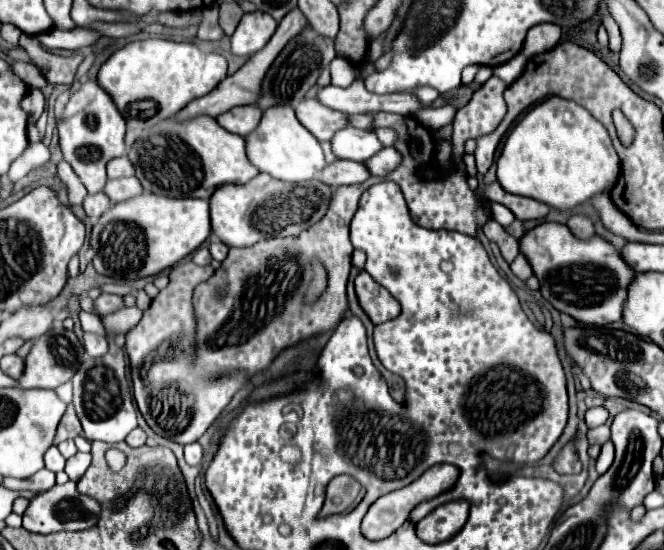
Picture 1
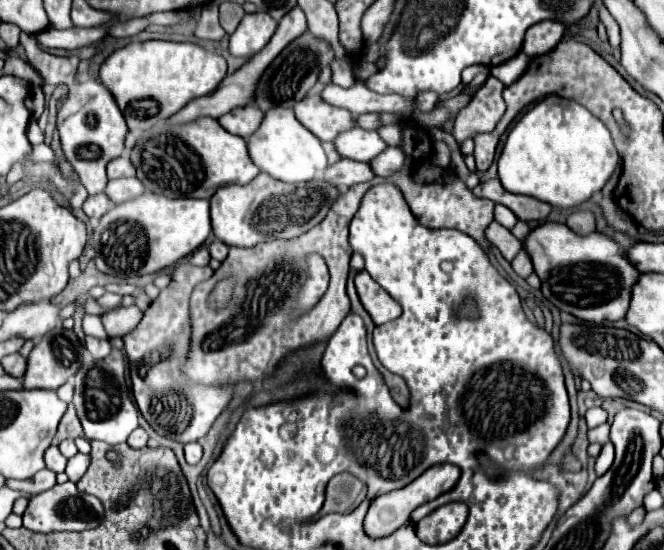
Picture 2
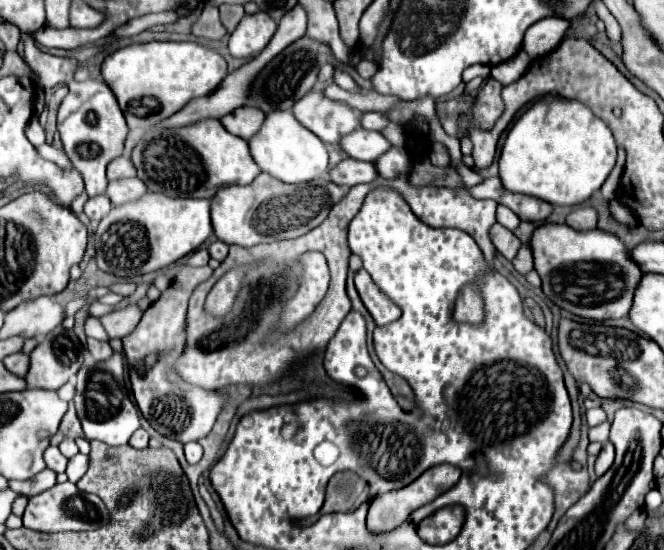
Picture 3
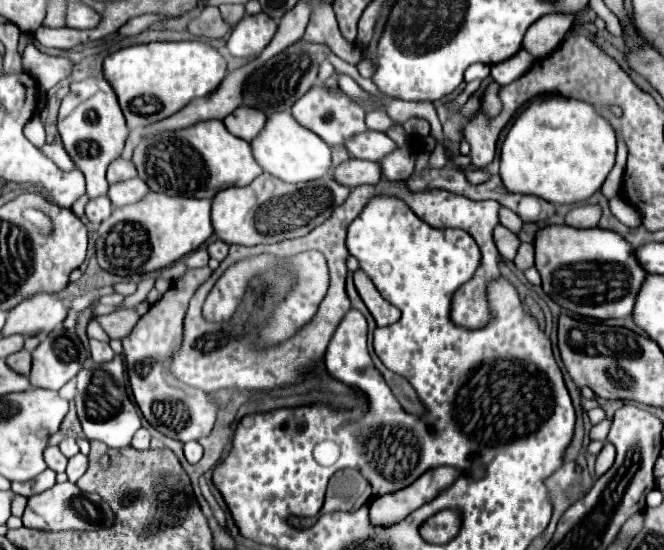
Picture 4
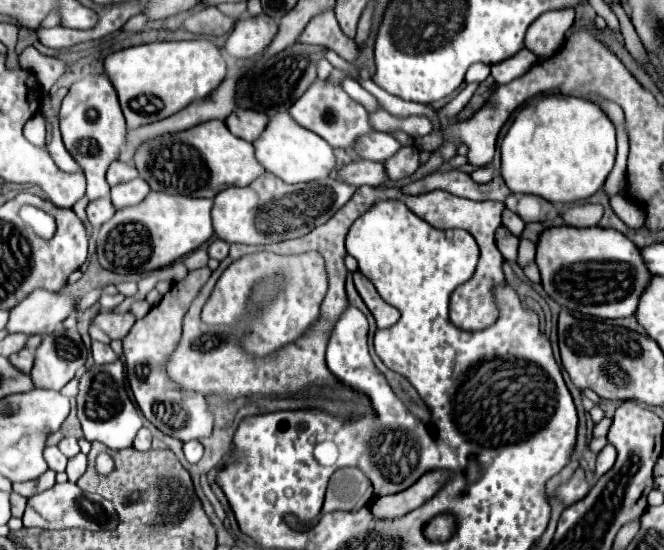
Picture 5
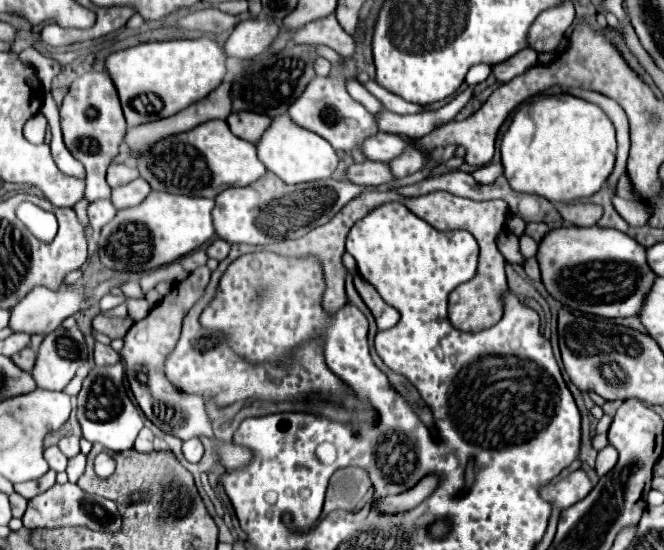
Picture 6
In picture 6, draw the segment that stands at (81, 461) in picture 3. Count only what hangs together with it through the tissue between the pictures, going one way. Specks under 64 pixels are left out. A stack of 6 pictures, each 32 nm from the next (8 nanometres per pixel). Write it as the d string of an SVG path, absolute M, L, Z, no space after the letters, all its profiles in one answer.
M78 454L78 456L68 460L66 474L68 474L70 482L78 482L78 478L84 474L84 466L86 466L86 456L84 454Z

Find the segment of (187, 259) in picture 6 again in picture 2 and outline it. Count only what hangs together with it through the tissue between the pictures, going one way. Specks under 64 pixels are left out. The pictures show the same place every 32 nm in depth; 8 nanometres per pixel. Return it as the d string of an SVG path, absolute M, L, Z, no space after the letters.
M206 246L198 248L198 250L196 250L194 254L190 254L190 258L188 258L188 262L194 264L194 266L206 266L208 260L210 260L210 254L208 254L208 248L206 248Z

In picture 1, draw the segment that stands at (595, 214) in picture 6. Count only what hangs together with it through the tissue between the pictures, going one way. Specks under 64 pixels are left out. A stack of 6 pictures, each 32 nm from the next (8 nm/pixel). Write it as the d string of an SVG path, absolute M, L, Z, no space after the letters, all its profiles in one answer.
M574 214L568 218L568 228L574 232L574 236L578 238L590 238L594 234L594 224L588 216L582 214Z

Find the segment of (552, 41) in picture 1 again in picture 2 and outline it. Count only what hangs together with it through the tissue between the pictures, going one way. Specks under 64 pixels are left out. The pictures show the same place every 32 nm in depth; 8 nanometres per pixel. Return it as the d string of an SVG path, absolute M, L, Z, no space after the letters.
M542 20L540 24L534 24L526 32L522 52L526 52L530 58L540 56L544 52L550 52L560 42L560 38L564 34L564 28L566 26L560 20Z

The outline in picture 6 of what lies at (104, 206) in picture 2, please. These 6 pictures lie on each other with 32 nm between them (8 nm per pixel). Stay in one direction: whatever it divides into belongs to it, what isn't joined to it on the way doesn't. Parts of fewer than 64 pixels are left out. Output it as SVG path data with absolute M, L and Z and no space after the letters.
M96 200L88 206L88 218L90 218L90 228L94 232L100 232L104 224L108 224L116 216L116 208L112 206L110 200Z

